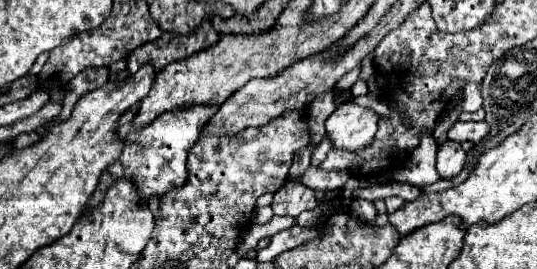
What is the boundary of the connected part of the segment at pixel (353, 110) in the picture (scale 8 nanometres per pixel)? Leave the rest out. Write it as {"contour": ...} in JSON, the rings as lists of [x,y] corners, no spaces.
{"contour":[[[354,101],[338,105],[338,109],[326,119],[326,135],[334,149],[360,151],[372,145],[378,129],[378,115],[372,109],[360,107]]]}

